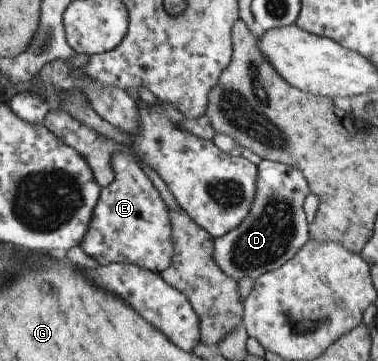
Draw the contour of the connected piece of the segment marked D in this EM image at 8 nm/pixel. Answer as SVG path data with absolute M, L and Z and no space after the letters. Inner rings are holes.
M261 160L256 166L256 190L249 213L238 226L214 238L217 265L237 281L246 277L256 280L265 272L285 265L310 239L303 212L303 201L310 189L302 171L271 160Z

